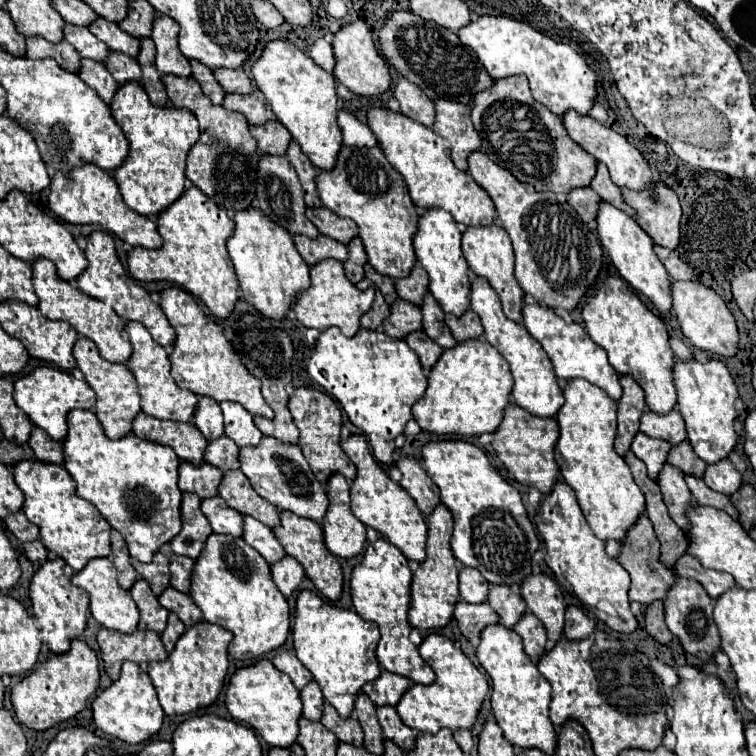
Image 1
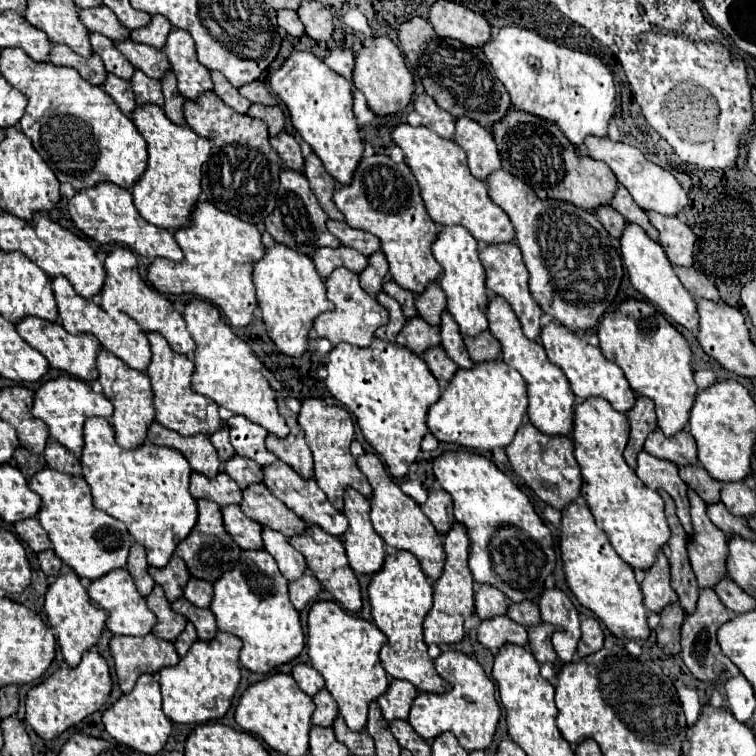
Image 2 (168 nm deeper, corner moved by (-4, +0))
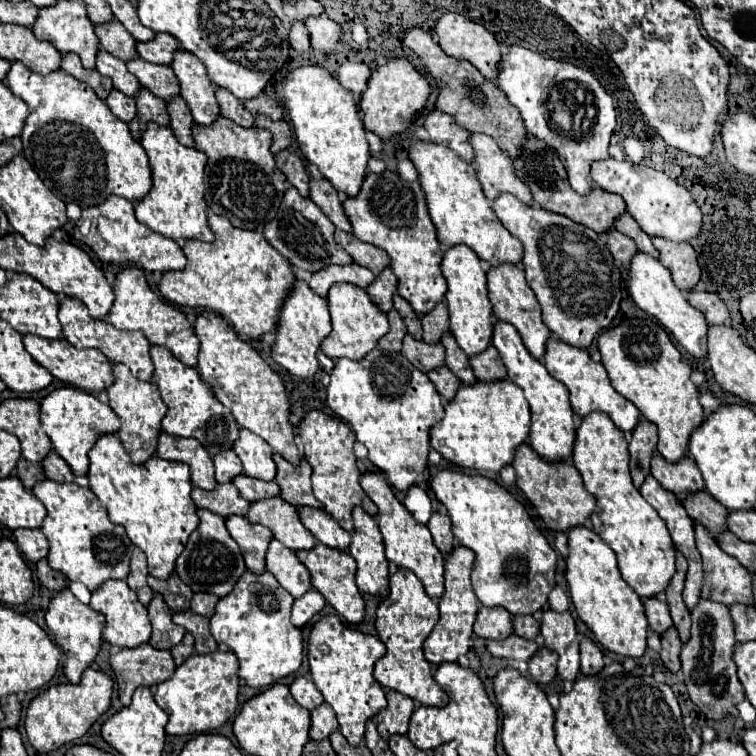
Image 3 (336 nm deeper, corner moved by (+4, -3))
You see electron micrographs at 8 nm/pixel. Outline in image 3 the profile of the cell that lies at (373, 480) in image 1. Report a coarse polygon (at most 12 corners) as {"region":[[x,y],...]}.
{"region":[[383,473],[361,487],[379,509],[387,559],[443,595],[443,555]]}

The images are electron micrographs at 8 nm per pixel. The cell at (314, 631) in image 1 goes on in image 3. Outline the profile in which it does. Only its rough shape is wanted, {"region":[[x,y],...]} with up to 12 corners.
{"region":[[337,615],[311,627],[313,683],[351,745],[387,705],[379,637]]}

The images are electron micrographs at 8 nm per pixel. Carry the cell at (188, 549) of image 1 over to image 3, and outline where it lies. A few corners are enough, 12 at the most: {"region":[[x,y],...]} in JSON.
{"region":[[223,517],[199,527],[175,571],[193,591],[223,597],[245,571]]}

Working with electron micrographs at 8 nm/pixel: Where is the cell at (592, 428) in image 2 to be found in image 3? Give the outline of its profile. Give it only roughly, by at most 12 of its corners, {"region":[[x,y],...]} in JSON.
{"region":[[581,419],[571,459],[593,531],[639,597],[675,573],[663,519],[631,481],[623,431]]}

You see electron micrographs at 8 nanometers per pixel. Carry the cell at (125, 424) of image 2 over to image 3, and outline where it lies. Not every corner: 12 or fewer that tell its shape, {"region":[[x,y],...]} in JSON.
{"region":[[113,365],[109,407],[133,463],[157,449],[167,411],[159,391]]}

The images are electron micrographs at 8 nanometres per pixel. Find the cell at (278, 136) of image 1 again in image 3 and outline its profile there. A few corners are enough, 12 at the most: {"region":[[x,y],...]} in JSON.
{"region":[[289,149],[275,155],[283,171],[301,195],[309,193],[309,175],[303,161]]}

